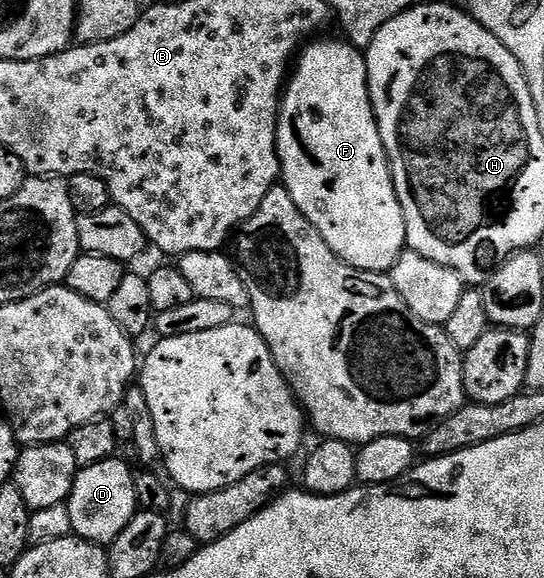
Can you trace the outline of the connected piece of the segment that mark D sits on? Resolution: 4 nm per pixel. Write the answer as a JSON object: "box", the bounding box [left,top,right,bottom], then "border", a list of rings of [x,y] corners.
{"box":[67,457,136,545],"border":[[[120,457],[81,467],[76,472],[67,504],[72,530],[79,538],[91,543],[111,545],[118,533],[122,533],[122,529],[126,529],[126,525],[130,525],[130,521],[136,516],[136,475]]]}

